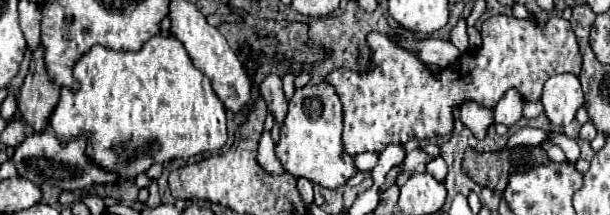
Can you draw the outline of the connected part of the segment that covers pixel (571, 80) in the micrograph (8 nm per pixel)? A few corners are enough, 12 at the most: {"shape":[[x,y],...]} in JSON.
{"shape":[[553,75],[541,103],[555,127],[565,127],[583,105],[579,79]]}

